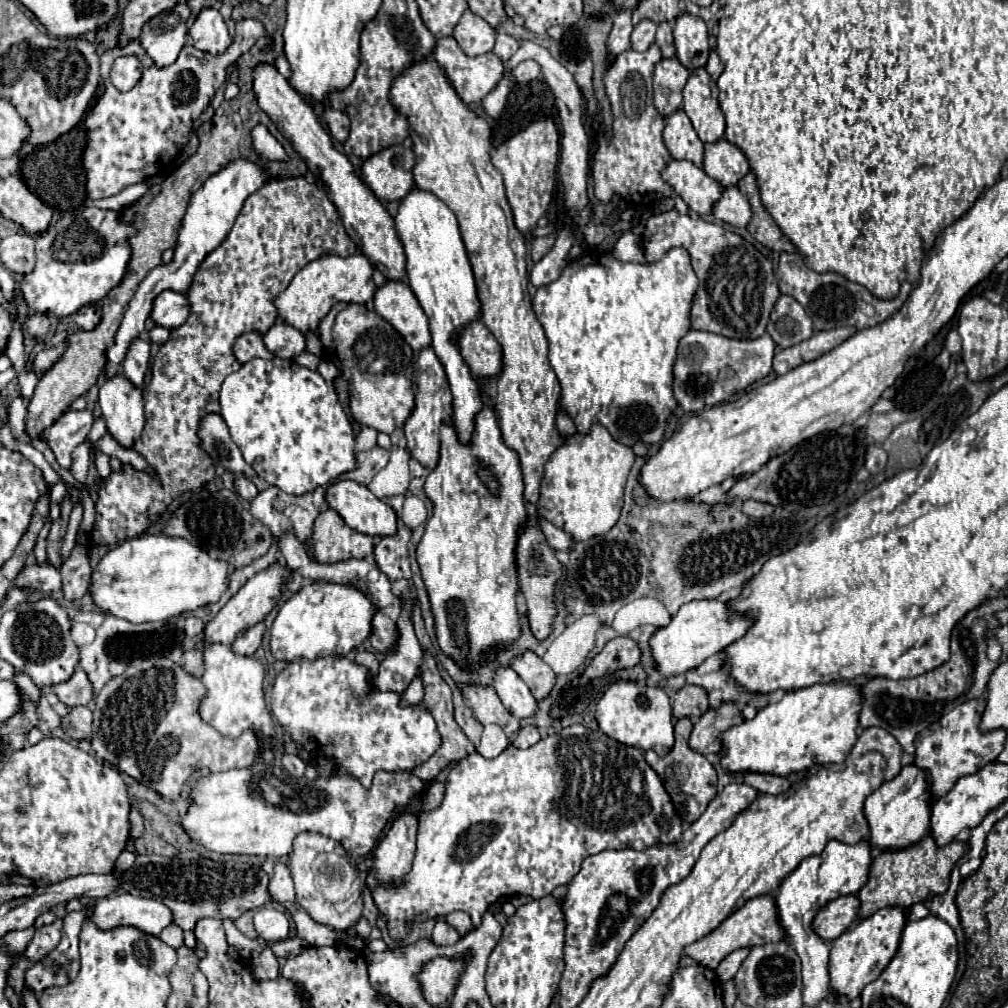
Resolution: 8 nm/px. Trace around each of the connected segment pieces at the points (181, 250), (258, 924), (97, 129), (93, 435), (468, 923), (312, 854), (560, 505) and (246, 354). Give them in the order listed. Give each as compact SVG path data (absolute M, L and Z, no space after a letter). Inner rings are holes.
M235 159L229 165L225 165L219 173L211 175L203 183L203 187L197 193L193 193L189 207L187 207L187 213L183 217L181 229L179 229L179 239L175 243L175 249L173 249L175 255L173 255L171 263L155 267L145 277L145 281L139 285L137 293L133 295L133 301L129 303L129 309L127 309L123 323L117 331L115 343L107 351L107 365L105 365L107 377L111 377L113 373L119 373L119 365L125 357L127 347L145 329L145 321L147 321L147 317L151 315L151 309L153 309L153 299L165 289L171 289L171 291L177 291L177 293L187 293L191 279L193 279L195 271L199 269L201 261L227 237L227 233L231 231L243 203L247 201L247 197L253 195L255 191L259 191L267 179L269 179L269 173L263 165L249 161L249 159Z
M259 909L255 913L255 931L267 943L277 943L289 937L289 921L281 909Z
M237 21L233 43L225 53L211 55L195 49L193 45L185 45L177 61L165 69L157 69L153 61L145 57L139 41L133 41L133 45L127 45L125 49L115 47L105 51L101 55L101 77L107 89L85 117L87 147L83 153L83 167L87 177L87 197L113 197L129 185L165 173L173 165L179 151L189 143L193 123L201 117L215 93L223 87L229 65L247 53L261 35L265 35L265 31L259 21ZM125 55L133 55L141 61L143 75L131 91L121 93L109 83L109 71L113 61Z
M99 417L99 419L95 419L95 423L93 423L93 429L91 429L91 433L89 433L89 441L91 443L95 443L99 437L103 437L107 433L107 425L105 425L105 417Z
M465 911L449 913L449 915L445 917L445 921L447 921L449 925L453 925L459 935L465 935L465 933L469 933L469 931L473 929L473 921L471 921L471 917L469 917Z
M301 833L293 841L293 853L289 855L289 869L295 883L299 907L315 921L337 933L353 929L363 911L361 879L359 871L351 867L345 849L323 835Z
M593 425L589 435L571 435L545 465L541 499L537 503L539 515L551 519L553 525L573 535L575 541L605 535L621 515L623 489L633 461L633 451L613 441L601 425Z
M247 333L247 335L241 335L233 347L233 353L235 357L241 361L241 363L247 363L251 361L253 357L261 357L261 359L273 359L275 355L265 347L263 339L259 333Z

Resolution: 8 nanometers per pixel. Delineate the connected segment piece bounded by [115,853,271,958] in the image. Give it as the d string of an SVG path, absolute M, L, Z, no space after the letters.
M137 855L135 865L129 871L115 871L119 879L119 889L125 893L157 899L173 913L173 923L183 930L184 945L193 949L199 958L205 957L205 951L196 948L194 935L195 921L201 917L221 917L217 911L225 911L225 917L237 919L241 913L261 907L271 901L267 893L269 877L263 869L257 873L257 865L235 863L235 861L213 861L213 859L179 859L179 857L161 857L161 855Z

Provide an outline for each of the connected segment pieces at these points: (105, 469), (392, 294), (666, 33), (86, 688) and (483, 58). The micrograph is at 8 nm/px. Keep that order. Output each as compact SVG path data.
M93 451L93 463L95 463L95 467L97 467L97 471L99 471L99 475L105 479L109 473L111 473L111 467L109 467L109 457L105 455L105 453L101 453L101 451Z
M387 281L381 289L377 289L373 303L375 311L401 333L415 353L431 345L429 319L405 283Z
M669 23L659 25L655 43L663 51L663 59L673 59L675 57L675 45L673 45L673 35L671 35L671 25Z
M77 669L69 681L55 685L55 695L59 697L61 703L77 707L77 705L89 705L89 701L93 699L93 689L85 671Z
M445 37L445 39L439 39L437 43L437 49L433 53L433 59L435 63L445 71L445 77L449 79L449 83L453 85L455 93L459 95L459 99L469 105L469 103L479 103L481 99L485 99L487 93L491 93L497 83L501 81L503 73L505 73L505 67L503 67L503 61L495 55L495 53L485 53L485 55L479 55L479 57L469 57L461 51L461 47L457 45L457 41L453 37Z

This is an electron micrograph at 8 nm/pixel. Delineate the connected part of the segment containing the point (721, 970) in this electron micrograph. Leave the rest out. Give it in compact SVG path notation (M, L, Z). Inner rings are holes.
M743 947L743 949L737 949L737 951L733 951L731 955L727 955L721 963L719 963L719 967L715 969L715 973L717 973L717 977L721 979L721 983L725 983L725 981L729 981L731 977L735 977L735 973L739 971L739 967L741 967L741 963L745 961L745 957L749 955L749 947Z

